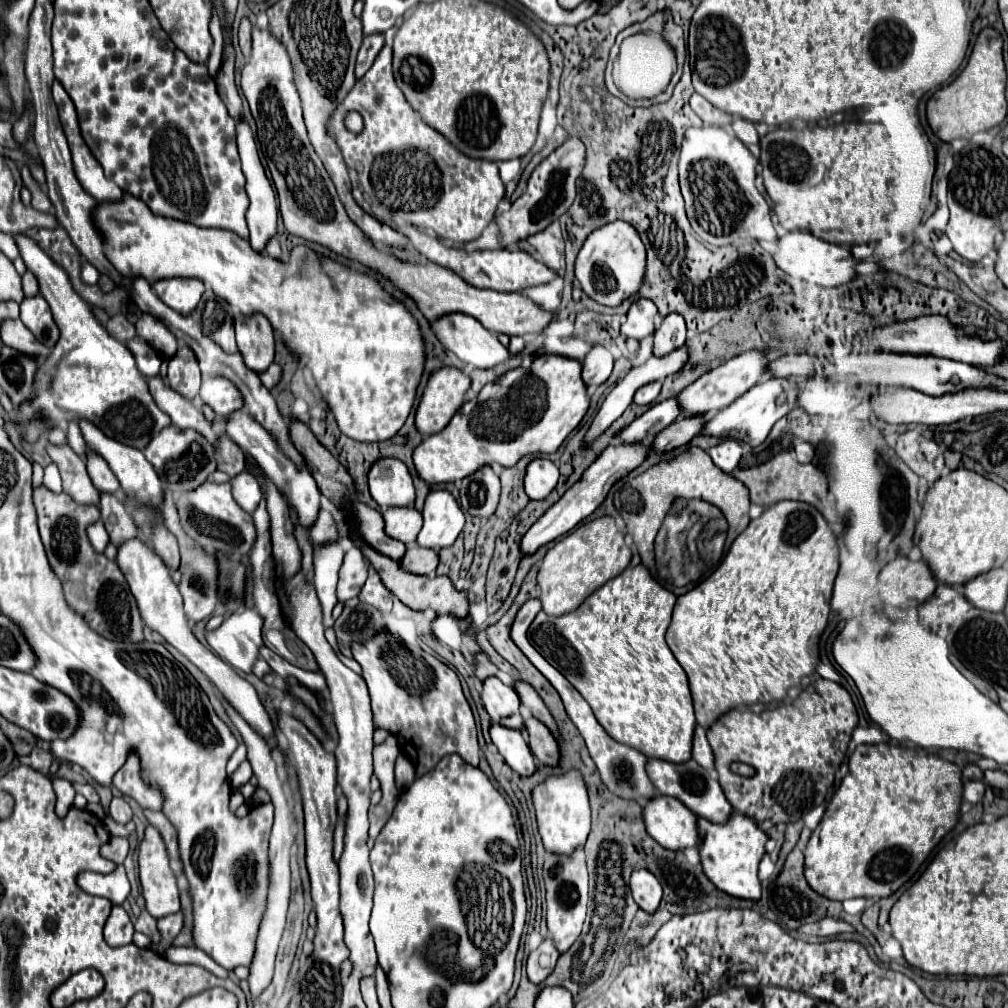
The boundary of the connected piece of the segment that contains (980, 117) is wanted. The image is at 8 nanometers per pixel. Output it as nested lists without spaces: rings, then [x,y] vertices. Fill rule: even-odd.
[[[993,27],[983,29],[977,35],[967,67],[957,75],[953,83],[939,89],[927,101],[927,121],[933,133],[941,141],[953,141],[957,137],[971,139],[979,131],[987,131],[999,125],[1007,115],[1005,99],[1005,63],[1003,63],[1003,37]]]

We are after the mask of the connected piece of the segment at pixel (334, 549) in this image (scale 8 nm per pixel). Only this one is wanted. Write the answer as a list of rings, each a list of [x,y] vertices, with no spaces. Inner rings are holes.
[[[335,541],[335,545],[315,545],[315,587],[317,587],[317,597],[323,605],[323,623],[325,627],[333,625],[331,619],[331,609],[337,603],[335,597],[335,587],[337,587],[337,573],[343,563],[343,555],[347,551],[347,543]]]

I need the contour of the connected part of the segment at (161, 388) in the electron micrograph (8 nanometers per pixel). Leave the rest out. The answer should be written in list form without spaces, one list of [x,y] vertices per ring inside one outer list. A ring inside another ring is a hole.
[[[159,375],[149,379],[149,389],[151,389],[159,409],[163,409],[171,417],[175,427],[179,427],[179,429],[195,429],[197,433],[207,437],[207,441],[215,447],[215,441],[219,439],[219,435],[211,429],[211,423],[205,421],[203,413],[197,409],[197,405],[193,401],[181,397],[173,389],[169,389],[169,385],[165,385]]]

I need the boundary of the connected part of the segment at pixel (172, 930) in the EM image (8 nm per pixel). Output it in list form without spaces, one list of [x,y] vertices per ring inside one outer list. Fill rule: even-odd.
[[[173,913],[173,915],[167,915],[163,919],[157,921],[157,929],[161,933],[161,941],[155,945],[155,949],[159,953],[163,953],[167,947],[173,945],[173,939],[179,935],[183,927],[183,915],[181,913]]]

